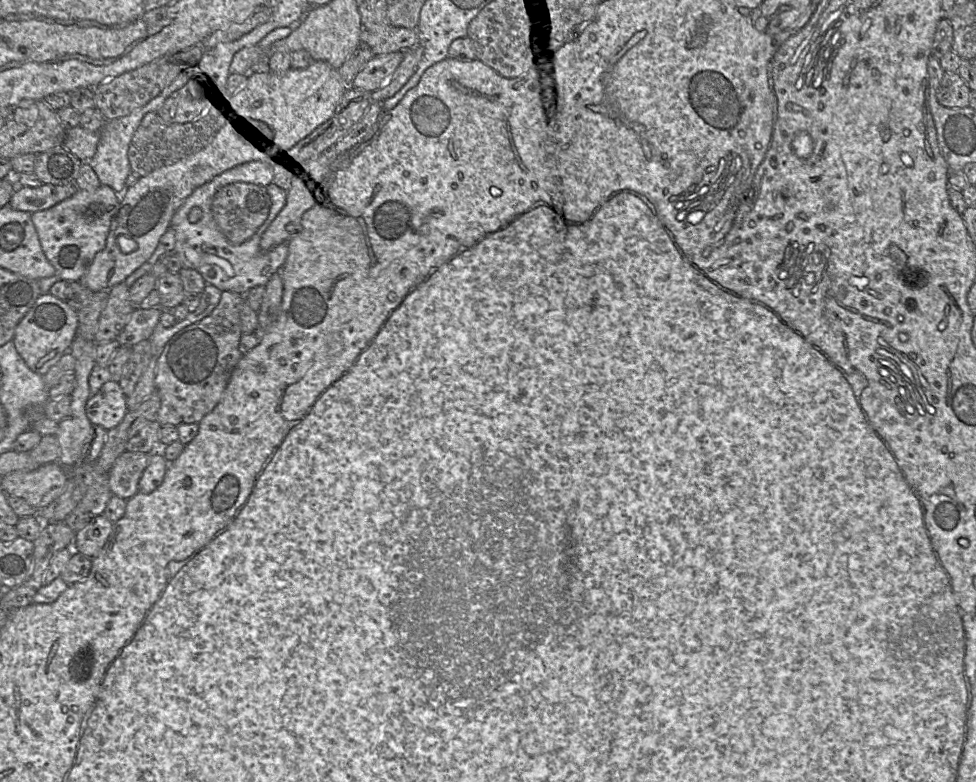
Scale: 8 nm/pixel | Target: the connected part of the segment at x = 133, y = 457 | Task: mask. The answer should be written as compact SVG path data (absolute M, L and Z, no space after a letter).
M124 451L109 471L109 487L112 495L125 500L139 491L139 481L149 462L149 455Z

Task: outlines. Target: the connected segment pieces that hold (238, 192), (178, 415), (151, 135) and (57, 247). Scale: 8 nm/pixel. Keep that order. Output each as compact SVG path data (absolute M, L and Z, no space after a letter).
M235 182L220 188L212 202L212 213L217 226L235 245L249 240L264 223L271 206L266 188L252 183Z
M222 291L217 306L208 316L177 332L163 348L157 360L155 377L155 389L161 400L156 421L162 426L198 424L219 402L233 369L242 357L239 342L242 335L240 312L243 302L245 302L245 295Z
M227 95L221 96L207 111L193 122L185 124L165 124L156 112L147 113L137 129L128 149L128 159L132 173L139 177L190 156L206 147L223 125L227 110Z
M100 185L93 191L79 189L57 205L31 214L42 250L61 279L80 281L84 277L95 255L106 245L111 222L119 210L120 202L121 194L109 186Z

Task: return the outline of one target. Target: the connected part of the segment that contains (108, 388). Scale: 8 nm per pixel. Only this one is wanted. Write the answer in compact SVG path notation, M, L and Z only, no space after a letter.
M110 380L101 386L97 394L88 399L87 417L94 426L110 430L116 427L129 411L127 399L119 382Z

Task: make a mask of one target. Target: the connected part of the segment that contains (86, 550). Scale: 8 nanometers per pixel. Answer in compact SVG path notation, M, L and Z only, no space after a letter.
M103 514L89 521L75 535L72 546L74 552L94 558L108 540L112 526L113 523Z

